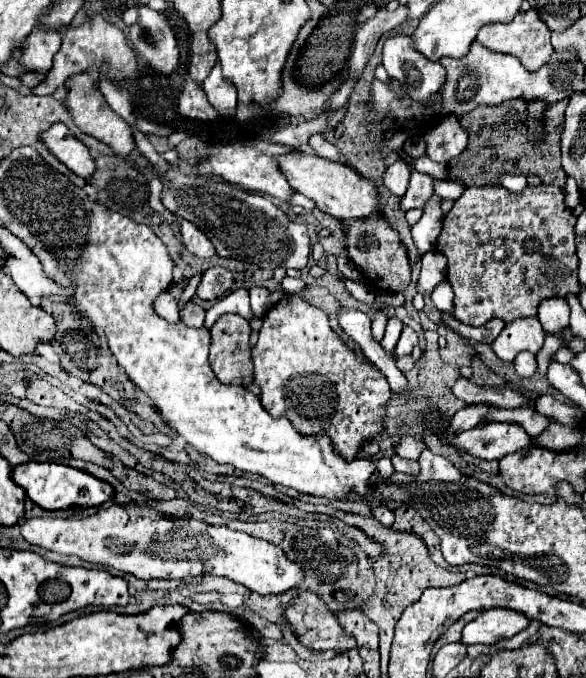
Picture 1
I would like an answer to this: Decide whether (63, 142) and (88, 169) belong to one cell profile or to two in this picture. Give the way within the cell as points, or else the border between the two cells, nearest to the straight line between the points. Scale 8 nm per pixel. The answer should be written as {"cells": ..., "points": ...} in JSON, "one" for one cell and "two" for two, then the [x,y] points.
{"cells":"one","points":[[78,155]]}

